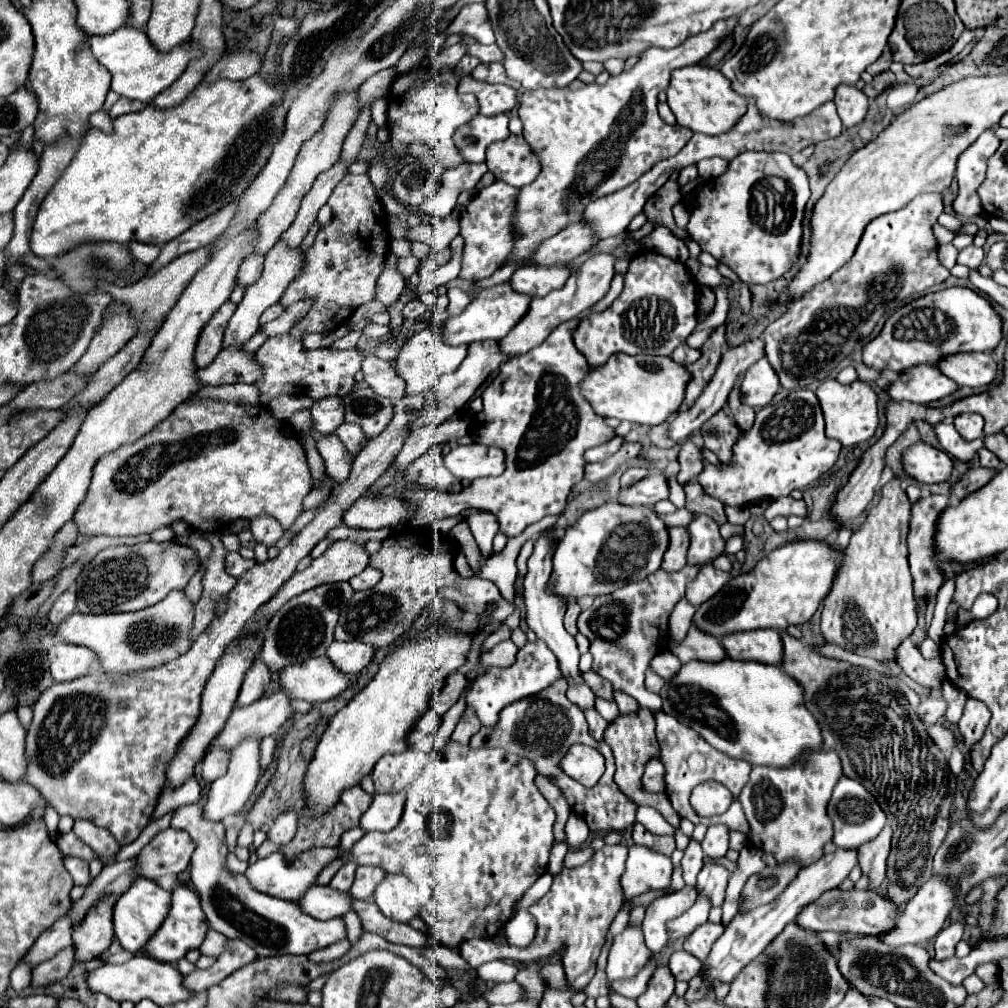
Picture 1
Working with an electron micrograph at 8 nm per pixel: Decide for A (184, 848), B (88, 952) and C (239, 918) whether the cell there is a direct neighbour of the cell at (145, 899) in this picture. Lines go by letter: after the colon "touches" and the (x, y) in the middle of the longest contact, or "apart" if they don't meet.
A: touches (146, 877)
B: touches (112, 917)
C: apart

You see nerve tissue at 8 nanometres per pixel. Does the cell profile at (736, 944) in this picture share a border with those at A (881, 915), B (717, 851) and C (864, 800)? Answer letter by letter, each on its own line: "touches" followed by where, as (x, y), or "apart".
A: touches (814, 900)
B: apart
C: touches (848, 849)

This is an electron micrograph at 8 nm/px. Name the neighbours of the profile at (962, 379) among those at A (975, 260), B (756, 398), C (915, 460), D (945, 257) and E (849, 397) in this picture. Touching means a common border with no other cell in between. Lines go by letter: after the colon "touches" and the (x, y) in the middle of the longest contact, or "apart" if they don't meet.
A: apart
B: apart
C: apart
D: apart
E: apart

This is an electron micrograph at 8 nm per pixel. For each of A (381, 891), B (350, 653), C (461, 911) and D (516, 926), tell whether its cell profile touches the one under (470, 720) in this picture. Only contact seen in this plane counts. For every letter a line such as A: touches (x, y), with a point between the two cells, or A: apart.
A: apart
B: apart
C: touches (459, 741)
D: apart

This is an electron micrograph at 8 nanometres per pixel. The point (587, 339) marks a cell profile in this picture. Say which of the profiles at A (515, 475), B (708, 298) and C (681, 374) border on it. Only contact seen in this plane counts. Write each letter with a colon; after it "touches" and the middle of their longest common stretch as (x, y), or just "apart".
A: touches (576, 346)
B: touches (697, 299)
C: touches (629, 354)

